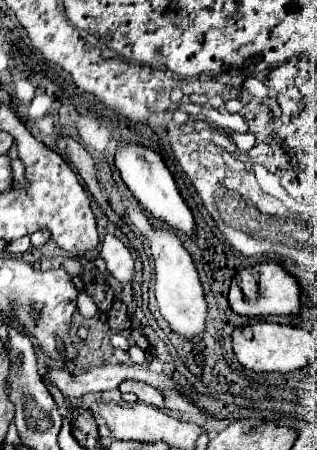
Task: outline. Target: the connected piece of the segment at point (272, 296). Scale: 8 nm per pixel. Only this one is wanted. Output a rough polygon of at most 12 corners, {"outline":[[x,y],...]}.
{"outline":[[277,263],[231,281],[239,315],[299,313],[299,285]]}

